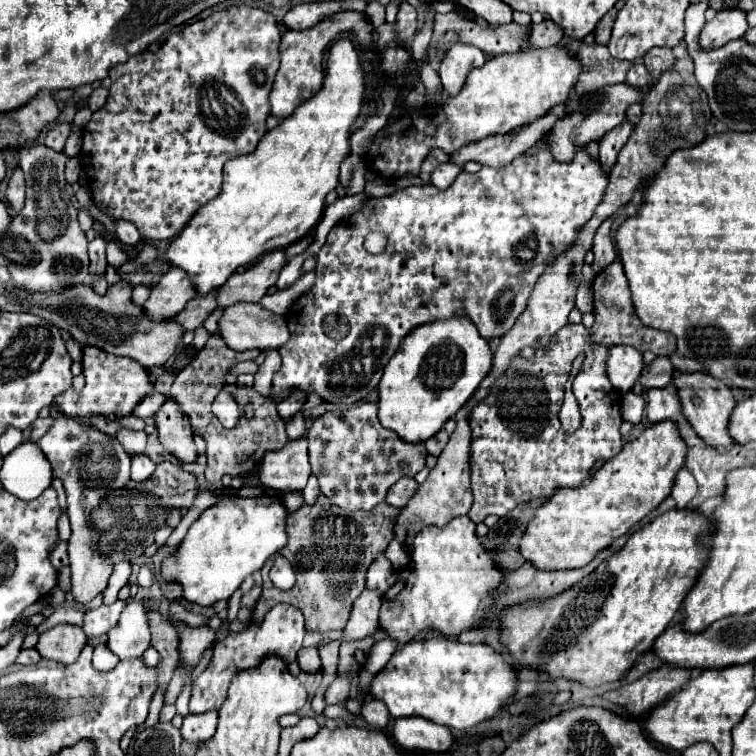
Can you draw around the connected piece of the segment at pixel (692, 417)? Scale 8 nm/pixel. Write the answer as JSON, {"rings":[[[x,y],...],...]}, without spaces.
{"rings":[[[674,369],[672,383],[678,391],[682,413],[688,419],[690,427],[698,433],[700,439],[704,439],[708,445],[730,445],[734,443],[732,437],[728,435],[728,417],[736,405],[732,391],[720,381],[714,379],[708,373],[684,373]]]}

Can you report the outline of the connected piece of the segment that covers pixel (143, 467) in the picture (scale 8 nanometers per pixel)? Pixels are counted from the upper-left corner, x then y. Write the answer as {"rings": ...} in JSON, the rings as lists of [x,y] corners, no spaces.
{"rings":[[[136,455],[132,457],[132,481],[136,483],[146,483],[154,475],[154,461],[148,459],[146,455]]]}

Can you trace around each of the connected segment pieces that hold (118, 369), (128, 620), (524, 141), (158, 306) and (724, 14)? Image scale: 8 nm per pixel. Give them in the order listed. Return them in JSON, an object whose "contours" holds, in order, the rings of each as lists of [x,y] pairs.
{"contours":[[[[88,347],[82,351],[84,351],[82,365],[84,365],[84,377],[86,377],[84,389],[82,391],[66,391],[54,399],[58,411],[62,411],[64,415],[80,417],[80,419],[104,415],[110,421],[118,421],[126,415],[132,415],[134,407],[142,401],[142,397],[154,389],[154,385],[148,381],[148,371],[140,363],[136,363],[128,357],[124,357],[124,359],[112,357],[96,347]]],[[[130,601],[124,611],[120,613],[120,619],[114,629],[108,631],[108,649],[118,655],[120,659],[136,659],[142,657],[142,653],[150,647],[150,631],[146,621],[146,607],[154,607],[150,601]]],[[[560,105],[552,109],[548,115],[536,119],[532,125],[524,125],[524,129],[514,129],[506,135],[486,137],[484,141],[476,141],[464,149],[458,149],[450,155],[450,161],[460,167],[468,161],[476,161],[488,167],[504,167],[520,153],[528,151],[540,139],[540,133],[544,133],[544,129],[548,129],[548,125],[556,121],[556,113],[560,113]]],[[[170,269],[160,277],[160,283],[152,287],[142,311],[150,317],[150,321],[168,321],[176,317],[192,297],[196,297],[196,293],[192,293],[188,275],[182,269]]],[[[724,9],[714,15],[712,21],[700,31],[698,43],[702,49],[718,49],[728,41],[742,37],[748,29],[746,13],[742,9]]]]}

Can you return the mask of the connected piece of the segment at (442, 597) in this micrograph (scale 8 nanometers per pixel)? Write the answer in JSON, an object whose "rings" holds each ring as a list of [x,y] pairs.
{"rings":[[[456,517],[446,527],[428,527],[414,537],[414,549],[410,553],[410,565],[400,573],[400,579],[386,591],[380,611],[380,629],[396,639],[400,645],[412,641],[418,633],[458,637],[462,631],[470,629],[478,619],[482,619],[480,605],[486,597],[496,597],[504,591],[504,573],[492,569],[490,553],[480,549],[480,537],[476,537],[476,525],[470,517]]]}

